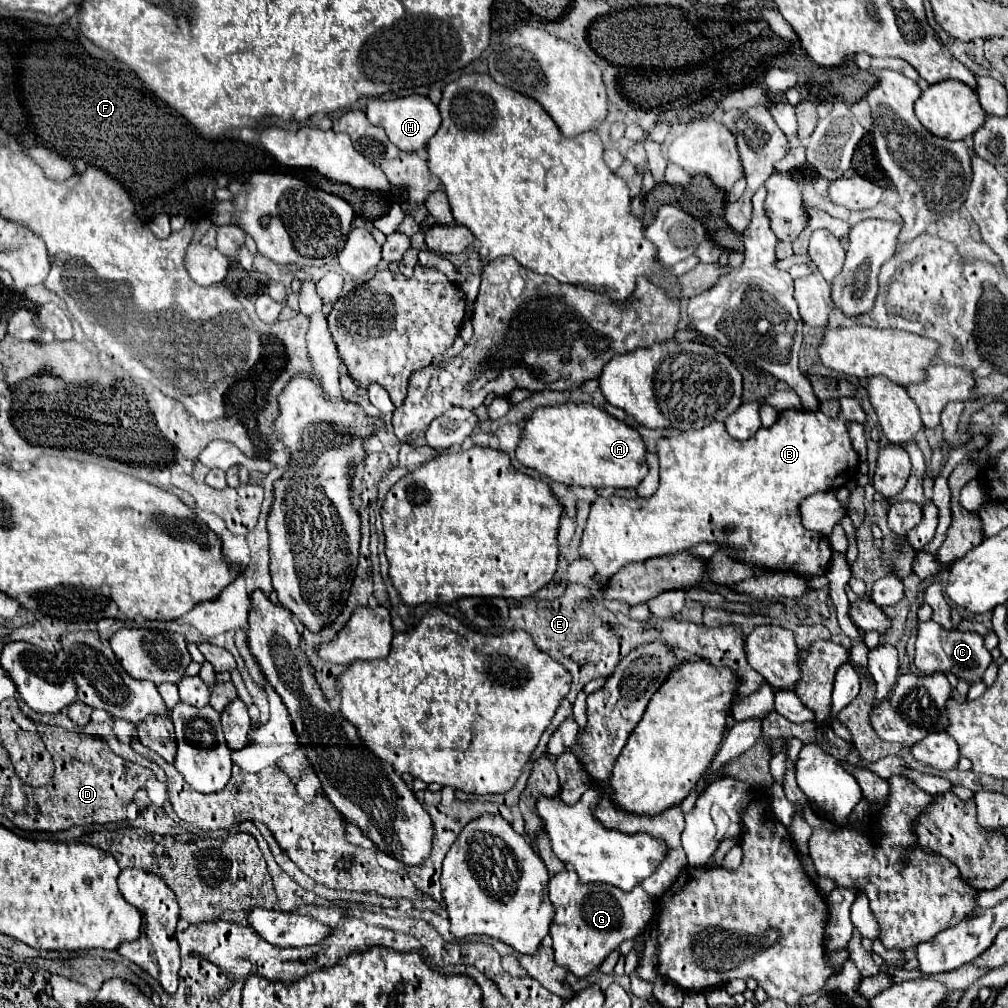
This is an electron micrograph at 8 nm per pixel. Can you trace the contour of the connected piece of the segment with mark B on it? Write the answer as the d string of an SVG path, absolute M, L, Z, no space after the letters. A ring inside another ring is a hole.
M847 397L847 399L841 399L841 415L837 419L827 419L821 411L817 413L809 413L809 411L799 411L799 409L791 409L791 411L783 411L777 419L777 423L769 429L761 427L753 437L745 439L745 441L737 441L733 439L727 431L725 431L725 425L723 423L711 423L699 431L685 431L685 433L679 433L675 437L663 437L657 441L657 457L659 457L659 465L661 465L661 471L659 471L659 489L655 491L655 495L651 497L635 497L635 499L623 499L623 497L603 497L599 495L595 501L593 501L593 507L591 507L591 513L587 517L587 523L585 523L585 531L583 531L583 537L581 537L581 545L579 545L579 555L581 559L587 559L595 565L595 583L597 587L593 589L593 593L601 591L601 587L605 587L605 583L609 583L609 575L615 575L621 567L625 567L625 563L639 563L639 561L645 561L645 559L653 559L657 555L669 555L669 553L679 553L679 551L689 551L691 547L699 545L699 543L705 543L705 541L715 541L715 543L727 543L727 545L733 545L737 549L741 549L741 559L747 561L747 563L753 563L753 565L759 565L759 567L765 567L765 569L777 569L777 571L795 571L799 575L821 575L827 565L829 565L829 559L831 559L831 545L827 541L825 535L811 535L811 531L807 531L801 523L799 523L799 503L801 499L813 495L813 493L819 493L819 491L829 491L829 483L833 485L833 489L837 487L843 487L847 481L849 481L849 471L851 471L851 477L857 473L857 467L859 467L859 457L855 453L855 449L851 447L851 439L847 435L847 423L849 421L857 421L857 423L863 423L865 421L865 413L861 411L859 403L853 399L853 397Z

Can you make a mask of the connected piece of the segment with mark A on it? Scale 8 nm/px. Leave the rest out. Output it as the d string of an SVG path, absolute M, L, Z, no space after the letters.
M591 403L535 409L535 413L525 421L515 455L525 467L569 487L637 487L647 473L641 435L627 423Z

